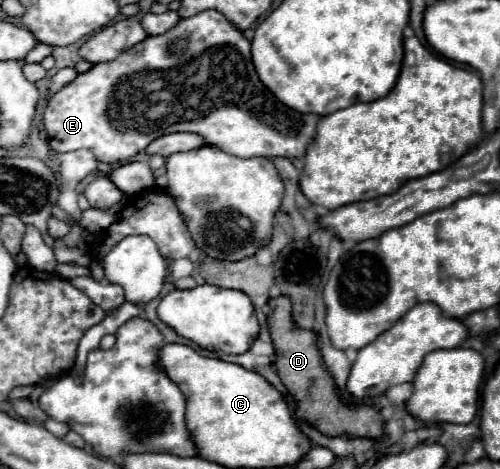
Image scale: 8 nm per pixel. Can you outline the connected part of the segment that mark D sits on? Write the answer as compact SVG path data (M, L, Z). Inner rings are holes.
M280 295L270 301L274 307L268 315L268 325L272 333L272 341L284 341L282 347L276 351L276 367L278 373L288 387L288 391L298 401L296 415L320 429L324 435L348 435L348 437L370 437L380 439L384 433L384 421L380 417L380 411L376 411L370 405L344 405L338 397L334 377L326 371L326 365L318 351L318 335L314 331L306 331L294 325L292 321L292 307L290 299L286 295Z

